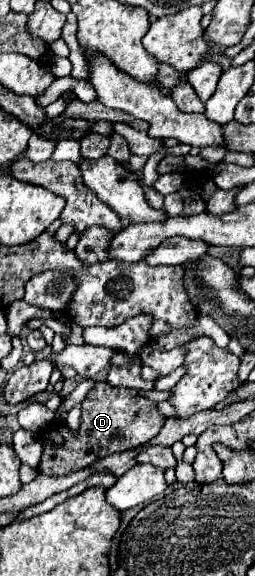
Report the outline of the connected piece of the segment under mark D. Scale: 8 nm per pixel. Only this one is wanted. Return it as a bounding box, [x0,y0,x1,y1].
[39,382,163,476]

